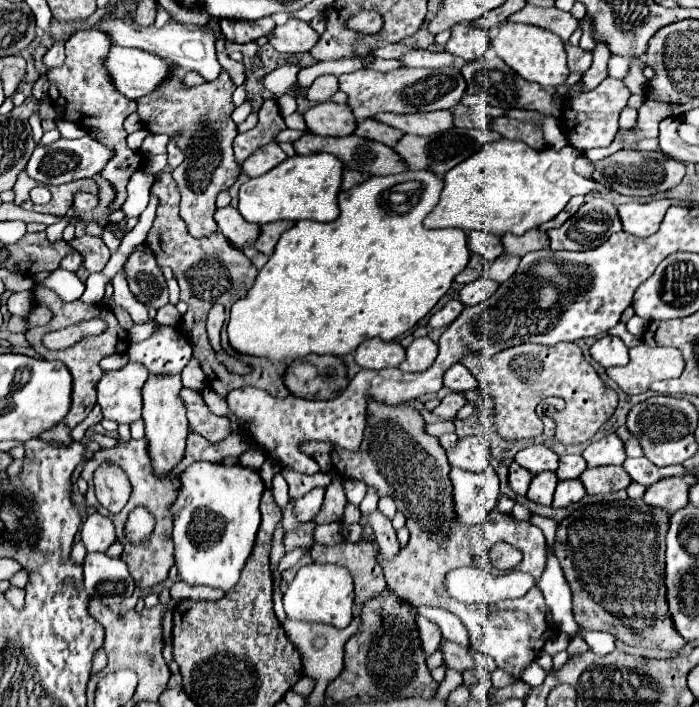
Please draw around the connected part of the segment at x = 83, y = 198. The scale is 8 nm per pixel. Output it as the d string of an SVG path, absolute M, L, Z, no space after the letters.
M77 192L75 200L73 200L75 210L85 212L85 210L93 210L97 206L97 198L93 194L85 194L85 192Z

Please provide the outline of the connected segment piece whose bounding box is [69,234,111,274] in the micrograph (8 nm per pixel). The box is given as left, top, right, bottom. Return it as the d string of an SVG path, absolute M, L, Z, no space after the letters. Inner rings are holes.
M79 236L69 240L69 244L83 256L83 266L89 270L89 273L101 272L105 268L105 264L109 262L109 248L103 244L101 238L97 236Z

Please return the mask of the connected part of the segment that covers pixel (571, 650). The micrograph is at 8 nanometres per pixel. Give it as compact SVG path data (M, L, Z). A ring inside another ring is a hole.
M579 636L573 638L567 647L567 652L570 657L585 653L589 649L586 642Z

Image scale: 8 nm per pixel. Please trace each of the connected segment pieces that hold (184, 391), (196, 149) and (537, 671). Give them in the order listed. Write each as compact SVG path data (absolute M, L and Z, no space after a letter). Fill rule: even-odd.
M181 388L179 398L183 400L183 404L187 408L187 420L189 420L189 428L193 432L201 434L209 442L221 442L223 438L231 436L229 420L211 414L207 404L203 402L203 398L197 392L193 392L189 388Z
M171 72L169 80L155 92L141 96L137 100L137 114L141 122L145 122L145 128L153 134L177 134L171 136L175 142L185 150L187 158L181 166L177 166L171 174L177 182L177 188L181 192L181 218L187 224L187 230L193 238L205 238L217 232L217 224L213 220L215 212L215 196L221 190L229 190L239 172L241 166L237 164L233 156L233 140L237 136L237 126L229 118L235 110L231 96L233 96L235 84L231 82L227 72L221 72L217 80L201 84L201 86L185 86L183 80L177 76L177 72Z
M537 662L535 664L529 664L523 672L521 672L521 682L527 682L529 686L539 686L543 680L545 680L545 676L547 676L547 672L543 672L539 666L537 666Z

